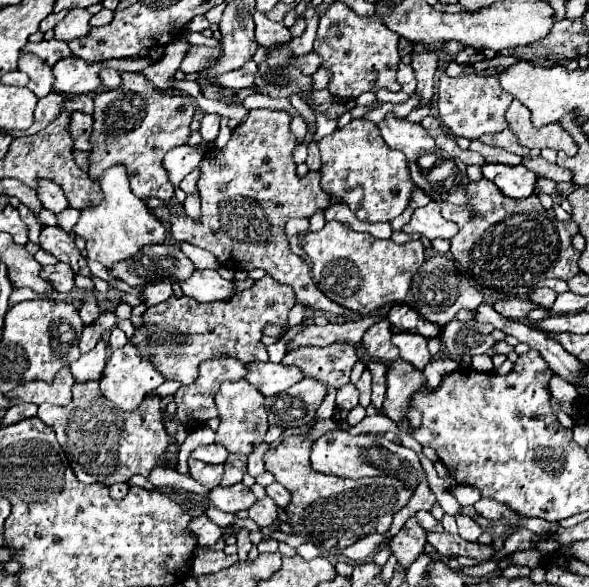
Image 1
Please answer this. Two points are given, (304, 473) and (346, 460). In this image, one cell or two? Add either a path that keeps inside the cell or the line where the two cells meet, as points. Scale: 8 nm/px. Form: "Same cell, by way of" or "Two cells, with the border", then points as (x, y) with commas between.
Two cells, with the border (314, 441), (310, 460), (315, 471), (351, 479), (376, 476), (392, 477), (403, 482), (407, 489), (414, 490)

